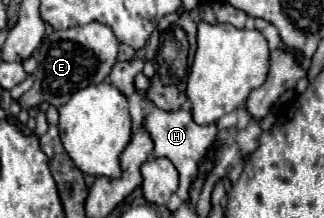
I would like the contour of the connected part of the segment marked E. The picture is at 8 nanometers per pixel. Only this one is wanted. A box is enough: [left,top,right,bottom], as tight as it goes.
[20,23,118,109]

